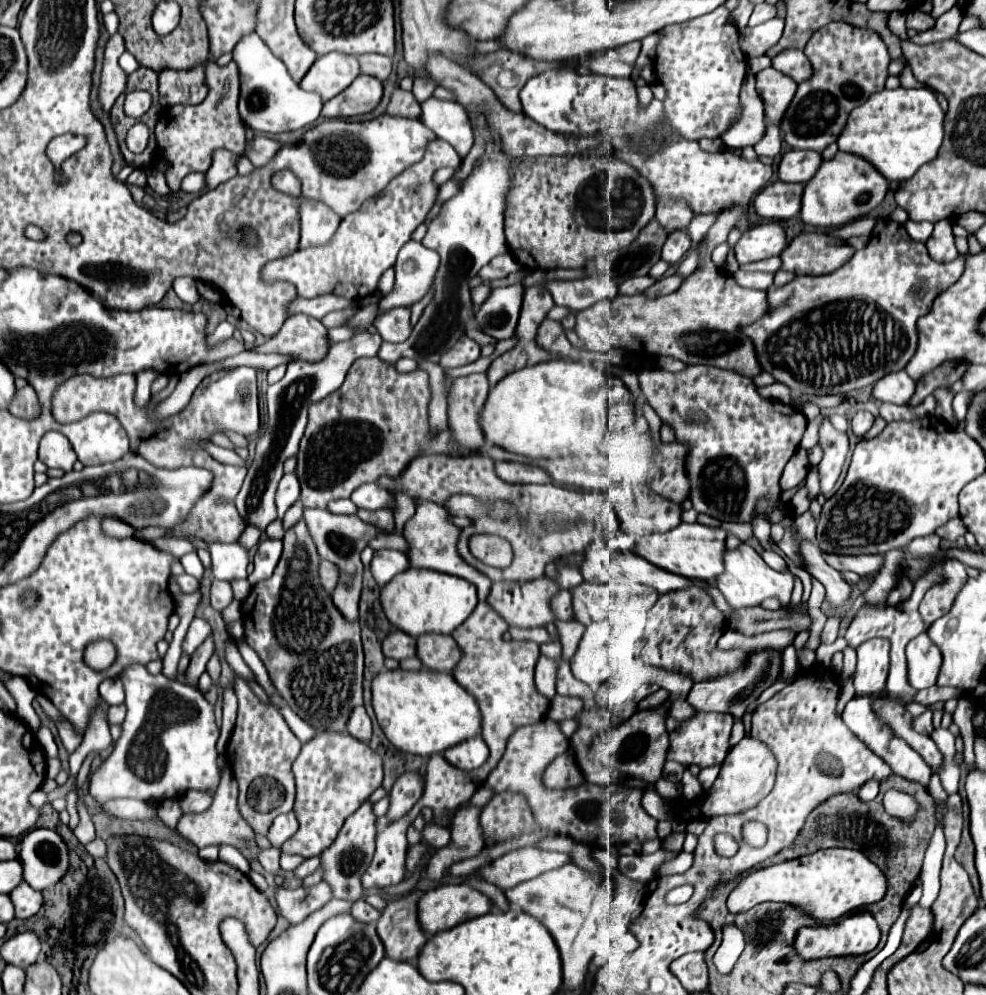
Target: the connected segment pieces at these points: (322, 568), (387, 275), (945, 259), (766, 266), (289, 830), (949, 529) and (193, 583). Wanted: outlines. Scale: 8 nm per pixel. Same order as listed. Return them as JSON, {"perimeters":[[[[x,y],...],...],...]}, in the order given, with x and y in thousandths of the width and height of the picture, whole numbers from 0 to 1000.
{"perimeters":[[[[326,564],[326,568],[324,568],[324,580],[326,580],[328,590],[336,596],[340,592],[342,584],[344,584],[344,572],[342,572],[342,568],[336,566],[336,564]]],[[[392,270],[392,272],[386,276],[386,280],[384,280],[384,288],[382,288],[382,292],[384,292],[386,296],[390,296],[392,292],[397,292],[399,282],[401,282],[401,272],[399,272],[399,270]]],[[[956,220],[952,224],[948,224],[946,236],[940,240],[940,252],[942,256],[952,262],[952,264],[962,264],[971,258],[971,250],[969,250],[969,238],[966,233],[966,221]]],[[[785,257],[765,264],[760,264],[758,268],[754,268],[756,272],[784,272],[788,274],[792,270],[791,257]]],[[[289,817],[289,819],[283,819],[275,831],[273,831],[273,837],[271,837],[271,843],[275,845],[277,851],[285,851],[287,845],[291,845],[293,841],[299,839],[301,835],[301,823],[299,823],[299,817]]],[[[969,520],[969,522],[960,524],[956,530],[952,530],[948,536],[950,536],[954,542],[969,544],[971,540],[975,540],[975,538],[981,536],[981,530],[979,530],[979,526],[975,524],[975,520]]],[[[184,578],[184,580],[180,580],[180,586],[182,586],[182,590],[184,590],[188,596],[198,596],[198,594],[202,592],[202,584],[200,584],[198,580],[194,580],[194,578]]]]}

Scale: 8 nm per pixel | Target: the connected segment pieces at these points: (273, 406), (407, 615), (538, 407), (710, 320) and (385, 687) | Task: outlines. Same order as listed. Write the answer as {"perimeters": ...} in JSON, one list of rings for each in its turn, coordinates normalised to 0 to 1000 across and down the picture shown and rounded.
{"perimeters":[[[[364,333],[360,339],[354,343],[338,345],[332,353],[332,357],[322,363],[297,363],[291,367],[289,379],[275,387],[271,391],[269,403],[273,409],[273,427],[271,433],[261,441],[261,455],[257,459],[257,465],[253,469],[253,475],[248,479],[248,485],[238,499],[238,510],[240,514],[257,528],[263,528],[265,534],[281,520],[281,510],[279,510],[279,493],[283,487],[283,481],[287,479],[287,465],[291,459],[299,457],[303,451],[303,441],[307,439],[309,427],[311,427],[311,409],[324,401],[330,401],[334,395],[342,393],[356,369],[356,365],[362,359],[380,359],[386,347],[386,339],[382,335],[374,333]]],[[[415,570],[413,574],[401,578],[397,586],[386,590],[386,610],[392,622],[407,634],[417,640],[425,640],[429,636],[449,636],[455,638],[461,630],[466,630],[484,608],[484,592],[476,584],[437,574]]],[[[573,361],[553,363],[526,371],[498,389],[486,413],[486,427],[494,445],[512,453],[537,461],[575,459],[610,445],[616,433],[616,397],[618,379],[601,367]]],[[[745,207],[729,216],[711,241],[711,268],[695,280],[689,292],[666,301],[656,296],[626,296],[622,303],[612,301],[591,313],[585,313],[583,335],[593,349],[597,353],[620,353],[630,351],[630,347],[638,349],[642,339],[646,339],[652,351],[664,359],[683,359],[697,367],[723,367],[756,379],[770,377],[772,369],[766,361],[762,343],[752,337],[749,331],[764,325],[770,317],[774,317],[774,313],[778,313],[776,292],[747,286],[741,276],[731,274],[720,260],[724,249],[737,241],[742,227],[753,215],[754,211]]],[[[388,672],[384,678],[380,678],[376,696],[382,727],[386,729],[390,741],[407,755],[419,759],[449,757],[453,751],[459,751],[486,737],[486,711],[478,698],[474,698],[474,694],[459,682],[457,676],[435,672]]]]}

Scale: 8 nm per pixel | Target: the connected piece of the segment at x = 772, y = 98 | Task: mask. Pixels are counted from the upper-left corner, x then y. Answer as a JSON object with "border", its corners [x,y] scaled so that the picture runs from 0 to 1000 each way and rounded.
{"border":[[[784,67],[770,71],[766,77],[768,77],[770,97],[774,99],[776,106],[776,118],[780,118],[780,122],[784,124],[790,124],[794,112],[800,108],[806,95],[808,83],[800,75],[786,71]]]}

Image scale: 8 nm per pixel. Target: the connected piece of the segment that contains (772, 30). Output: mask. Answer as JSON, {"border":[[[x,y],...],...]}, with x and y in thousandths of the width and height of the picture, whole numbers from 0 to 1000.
{"border":[[[786,17],[768,27],[756,27],[749,35],[753,51],[759,57],[769,57],[777,54],[782,45],[786,45],[794,33],[794,19]]]}

